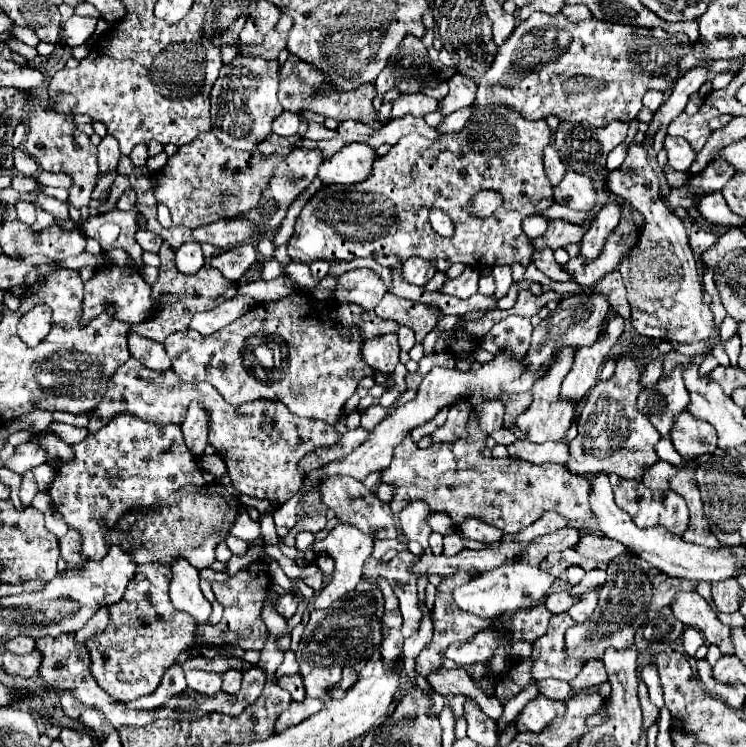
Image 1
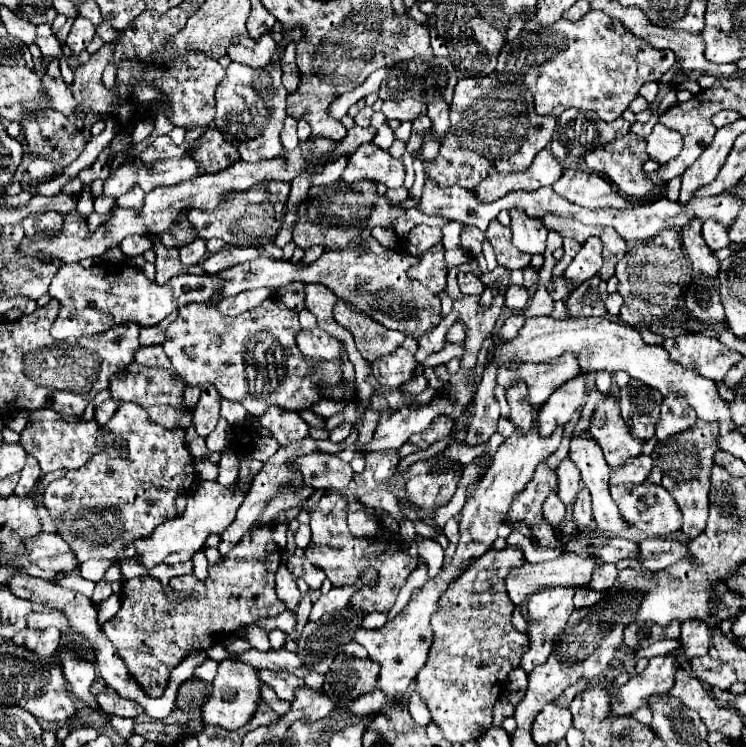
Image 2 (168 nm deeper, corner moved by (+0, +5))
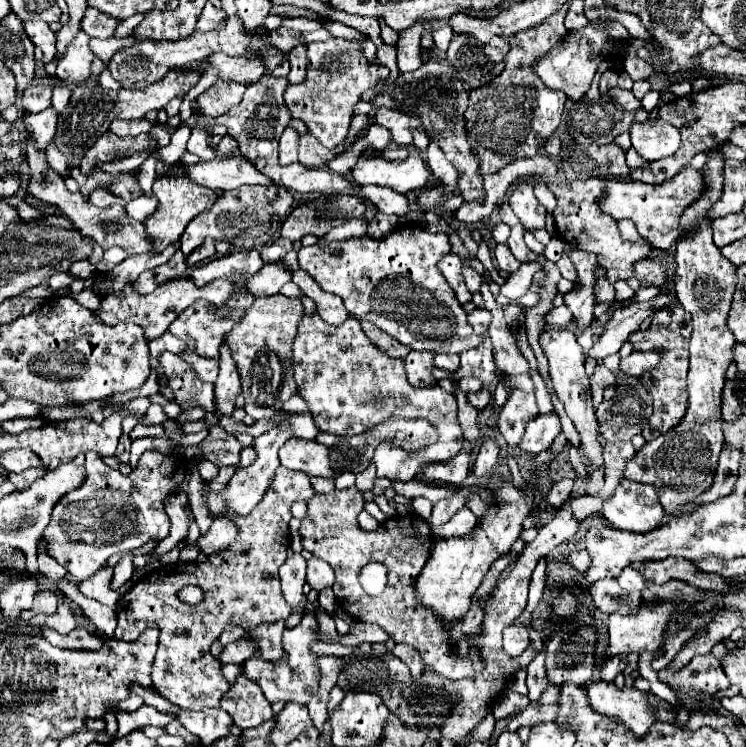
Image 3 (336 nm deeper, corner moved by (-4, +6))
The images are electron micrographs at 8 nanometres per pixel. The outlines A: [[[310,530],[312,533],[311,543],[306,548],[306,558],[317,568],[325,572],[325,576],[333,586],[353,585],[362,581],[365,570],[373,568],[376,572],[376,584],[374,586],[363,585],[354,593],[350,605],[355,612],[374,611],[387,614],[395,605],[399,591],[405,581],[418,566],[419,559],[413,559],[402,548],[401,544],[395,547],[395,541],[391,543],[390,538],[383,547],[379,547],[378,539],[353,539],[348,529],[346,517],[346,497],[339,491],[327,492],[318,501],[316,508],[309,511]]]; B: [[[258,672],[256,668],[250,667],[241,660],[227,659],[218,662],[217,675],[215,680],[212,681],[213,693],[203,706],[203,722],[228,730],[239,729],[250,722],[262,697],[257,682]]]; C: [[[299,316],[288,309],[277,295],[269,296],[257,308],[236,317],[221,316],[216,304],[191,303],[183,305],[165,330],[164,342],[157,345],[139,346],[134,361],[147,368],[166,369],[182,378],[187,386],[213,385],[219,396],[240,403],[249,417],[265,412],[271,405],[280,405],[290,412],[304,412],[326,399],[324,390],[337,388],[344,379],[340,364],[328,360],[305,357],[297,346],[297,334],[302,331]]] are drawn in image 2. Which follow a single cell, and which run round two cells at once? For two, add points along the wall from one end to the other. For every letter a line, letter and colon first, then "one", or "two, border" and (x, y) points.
A: one
B: one
C: two, border (162, 344), (161, 347), (167, 360), (174, 368), (176, 374)

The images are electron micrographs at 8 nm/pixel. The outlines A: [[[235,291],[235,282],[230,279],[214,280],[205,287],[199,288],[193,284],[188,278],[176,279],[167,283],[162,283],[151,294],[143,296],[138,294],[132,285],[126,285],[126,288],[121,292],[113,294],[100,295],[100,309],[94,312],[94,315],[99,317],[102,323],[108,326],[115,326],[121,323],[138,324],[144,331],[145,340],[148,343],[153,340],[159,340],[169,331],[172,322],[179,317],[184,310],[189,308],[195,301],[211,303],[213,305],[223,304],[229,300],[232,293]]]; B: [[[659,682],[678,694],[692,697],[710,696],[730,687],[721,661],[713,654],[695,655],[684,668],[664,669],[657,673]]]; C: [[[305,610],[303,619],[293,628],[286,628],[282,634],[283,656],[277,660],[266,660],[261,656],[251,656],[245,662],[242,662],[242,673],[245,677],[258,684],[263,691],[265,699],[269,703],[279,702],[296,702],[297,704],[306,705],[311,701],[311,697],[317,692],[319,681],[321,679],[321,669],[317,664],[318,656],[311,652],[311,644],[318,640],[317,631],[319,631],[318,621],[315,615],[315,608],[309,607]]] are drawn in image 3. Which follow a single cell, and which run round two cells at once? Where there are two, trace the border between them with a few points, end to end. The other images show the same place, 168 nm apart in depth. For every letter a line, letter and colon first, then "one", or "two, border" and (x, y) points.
A: one
B: one
C: one

